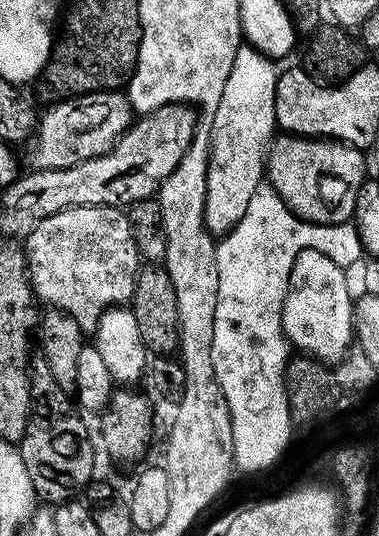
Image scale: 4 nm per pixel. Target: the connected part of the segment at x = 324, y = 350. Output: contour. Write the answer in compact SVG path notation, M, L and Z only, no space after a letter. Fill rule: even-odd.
M327 250L300 251L292 266L288 282L288 296L282 309L282 329L293 348L301 347L305 356L319 359L329 365L335 364L348 354L354 343L354 295L348 292L345 268Z

